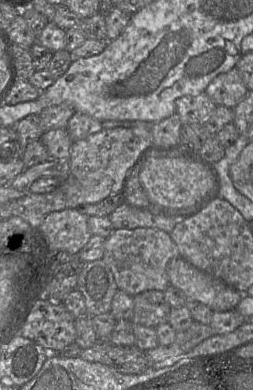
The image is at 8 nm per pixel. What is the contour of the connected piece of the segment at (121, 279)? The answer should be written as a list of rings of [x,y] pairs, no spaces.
[[[138,227],[134,229],[115,229],[105,238],[102,259],[110,268],[118,289],[134,296],[147,290],[165,291],[170,285],[167,265],[175,257],[179,257],[179,250],[170,237],[170,233],[155,228]]]

